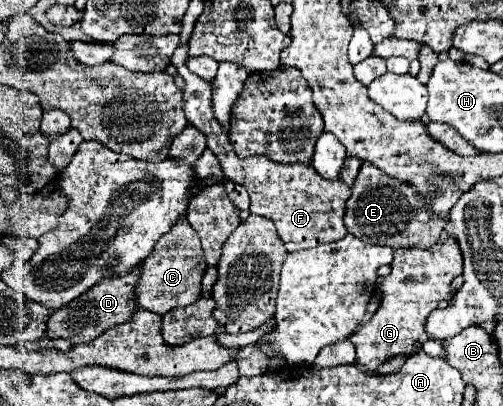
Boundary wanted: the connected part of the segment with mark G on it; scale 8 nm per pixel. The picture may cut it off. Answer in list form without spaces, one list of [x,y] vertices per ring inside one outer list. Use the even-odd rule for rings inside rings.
[[[447,237],[437,251],[397,249],[391,263],[391,273],[377,281],[383,299],[369,323],[361,325],[351,339],[357,347],[357,361],[375,371],[391,355],[413,355],[421,349],[419,335],[425,331],[427,317],[437,309],[439,301],[453,295],[451,281],[463,273],[463,257],[457,241]]]

